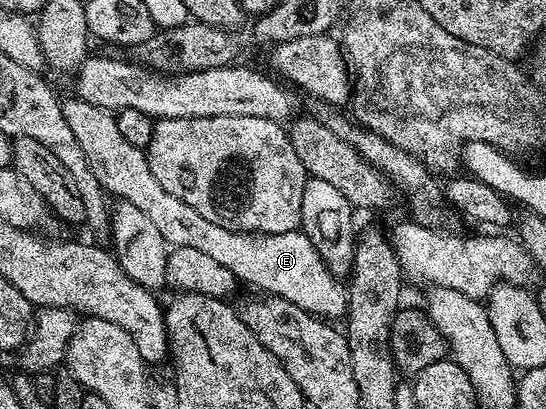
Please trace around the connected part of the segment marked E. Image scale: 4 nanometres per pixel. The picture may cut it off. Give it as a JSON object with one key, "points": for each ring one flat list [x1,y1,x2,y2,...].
{"points":[[76,97,64,100,61,109,63,117,67,117,67,125,71,125,75,141,79,141,102,187,110,196,117,195,113,197,143,209,143,213,151,217,155,229,163,233,166,244,174,248,190,246,199,249,226,266,242,284,250,283,258,287,258,292,285,298,319,319,337,321,337,318,340,320,346,314,349,305,346,284,337,283,338,276,329,270,304,231,298,229,259,235,232,231,223,225,215,225,215,221,207,221,203,213,191,209,191,205,179,201,179,197,171,197,171,193,159,185,155,173,151,173,148,154,142,148,130,145,121,136,114,112,104,111]]}

